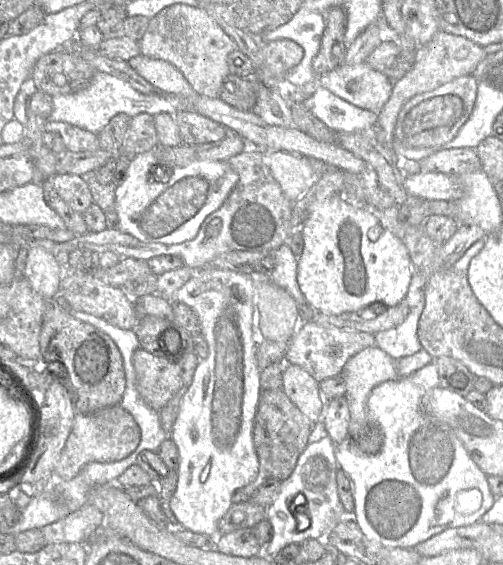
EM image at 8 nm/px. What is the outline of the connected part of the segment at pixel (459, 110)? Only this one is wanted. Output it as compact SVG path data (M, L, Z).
M465 75L433 91L414 96L398 114L394 127L394 140L409 148L440 146L450 142L473 112L478 84L473 75Z

